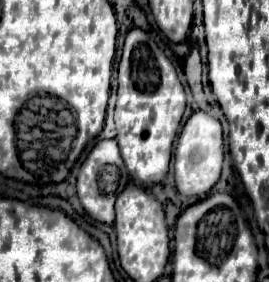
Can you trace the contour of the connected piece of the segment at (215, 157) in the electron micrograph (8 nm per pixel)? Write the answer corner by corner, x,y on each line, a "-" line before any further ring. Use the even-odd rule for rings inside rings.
195,110
183,124
175,148
175,186
183,196
205,198
219,180
223,166
223,130
221,122
203,110

